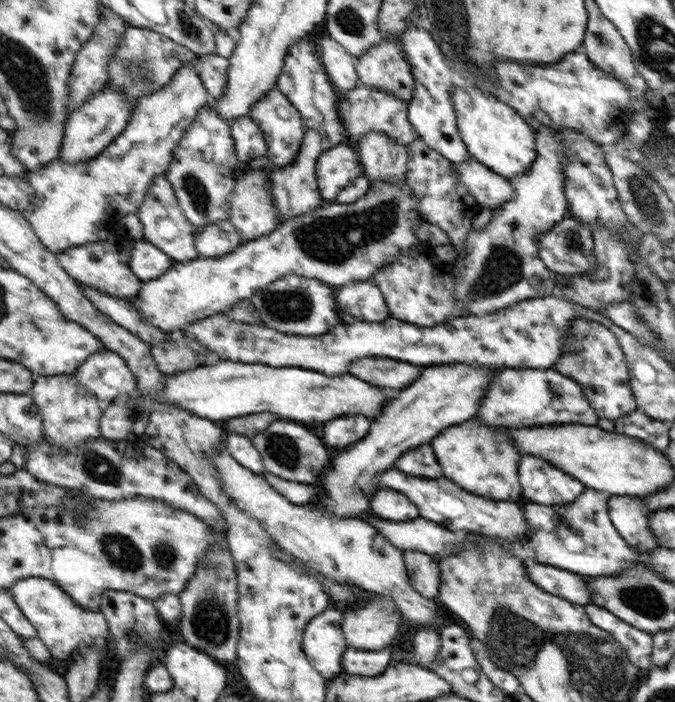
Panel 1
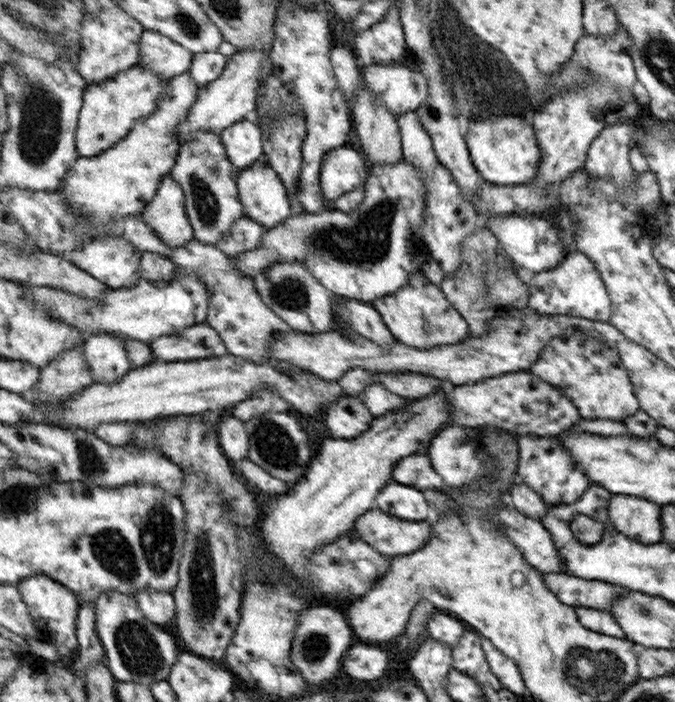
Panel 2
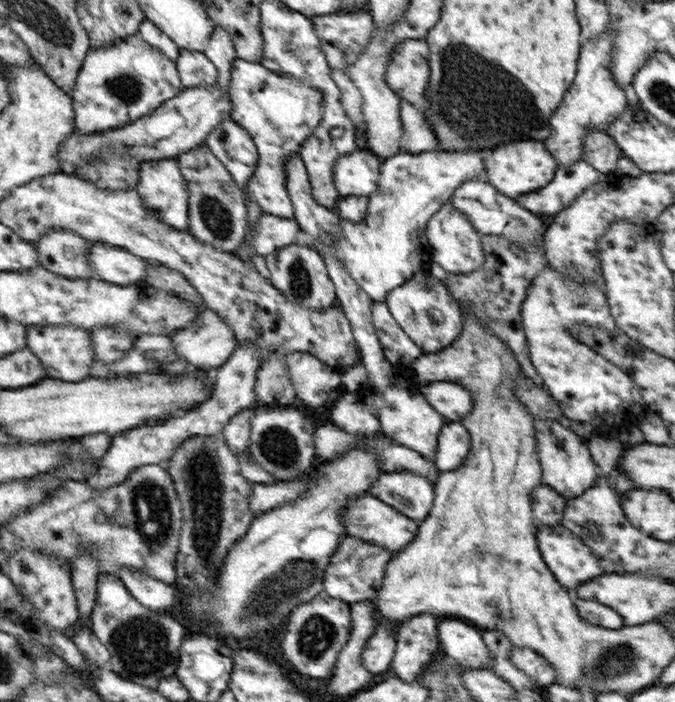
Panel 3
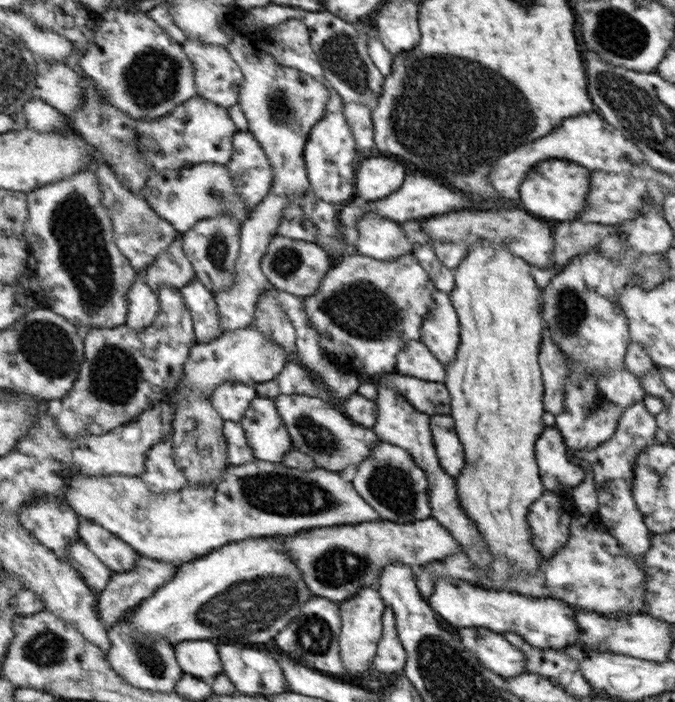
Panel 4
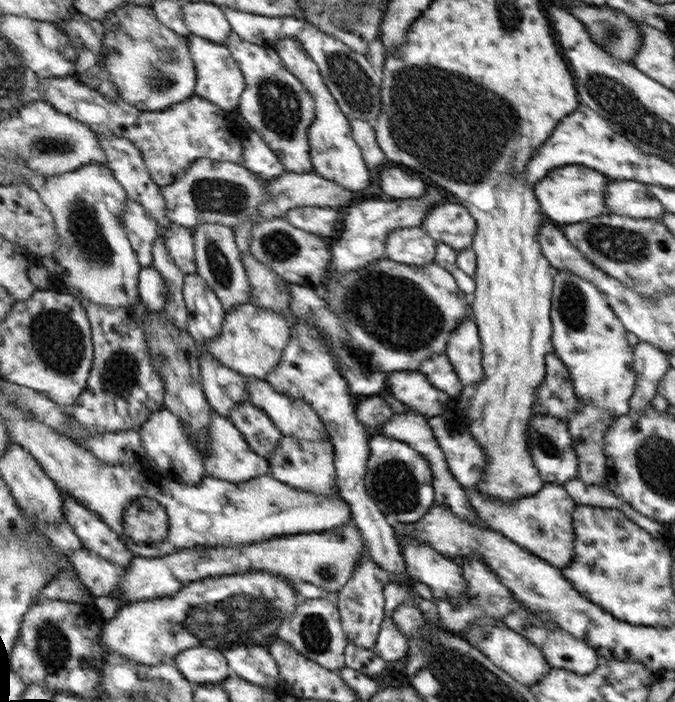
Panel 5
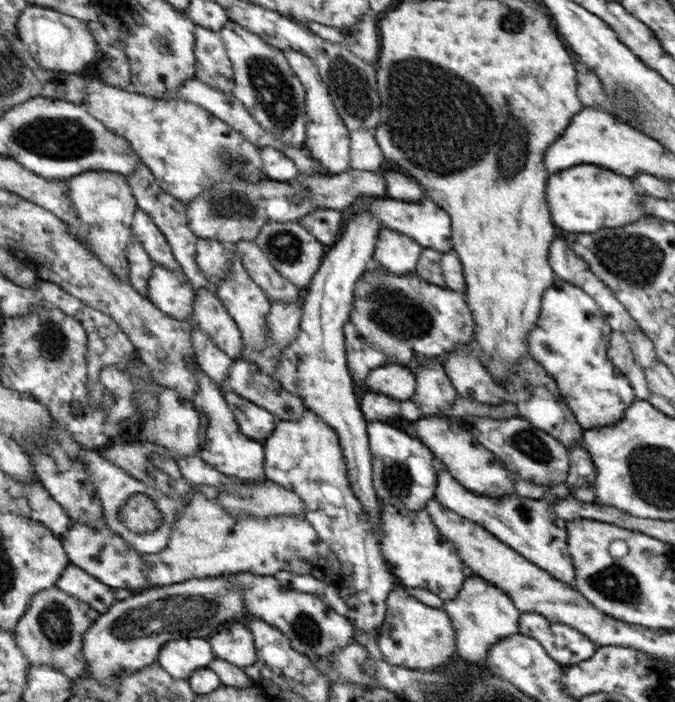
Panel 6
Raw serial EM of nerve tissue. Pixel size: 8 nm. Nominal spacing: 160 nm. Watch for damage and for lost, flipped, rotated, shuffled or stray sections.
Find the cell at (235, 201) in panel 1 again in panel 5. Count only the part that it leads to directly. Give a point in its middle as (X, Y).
(276, 105)

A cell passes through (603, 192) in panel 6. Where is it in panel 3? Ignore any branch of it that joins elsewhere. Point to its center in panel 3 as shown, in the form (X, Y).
(521, 168)

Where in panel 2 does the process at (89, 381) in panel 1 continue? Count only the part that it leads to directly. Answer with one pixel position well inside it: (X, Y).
(108, 355)

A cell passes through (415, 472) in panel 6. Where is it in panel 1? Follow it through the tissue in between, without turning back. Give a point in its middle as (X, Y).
(391, 505)

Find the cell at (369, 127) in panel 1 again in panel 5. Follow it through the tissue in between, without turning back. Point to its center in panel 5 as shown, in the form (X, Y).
(399, 14)

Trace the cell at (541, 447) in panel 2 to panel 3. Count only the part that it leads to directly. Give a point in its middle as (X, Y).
(566, 466)

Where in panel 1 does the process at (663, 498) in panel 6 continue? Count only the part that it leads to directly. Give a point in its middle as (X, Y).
(629, 514)

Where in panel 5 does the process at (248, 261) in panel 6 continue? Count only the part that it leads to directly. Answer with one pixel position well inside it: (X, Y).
(270, 291)

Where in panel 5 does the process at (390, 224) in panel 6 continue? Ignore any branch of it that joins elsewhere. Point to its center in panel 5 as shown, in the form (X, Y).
(453, 224)

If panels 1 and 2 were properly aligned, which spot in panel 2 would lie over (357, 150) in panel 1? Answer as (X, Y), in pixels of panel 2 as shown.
(354, 151)

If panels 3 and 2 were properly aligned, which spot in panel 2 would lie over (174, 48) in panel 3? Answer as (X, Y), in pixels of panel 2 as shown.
(186, 52)

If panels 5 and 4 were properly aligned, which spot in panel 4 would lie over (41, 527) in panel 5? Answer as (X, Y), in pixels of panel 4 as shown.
(40, 526)

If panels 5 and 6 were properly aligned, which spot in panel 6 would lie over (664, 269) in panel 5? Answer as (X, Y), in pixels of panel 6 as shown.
(665, 276)

